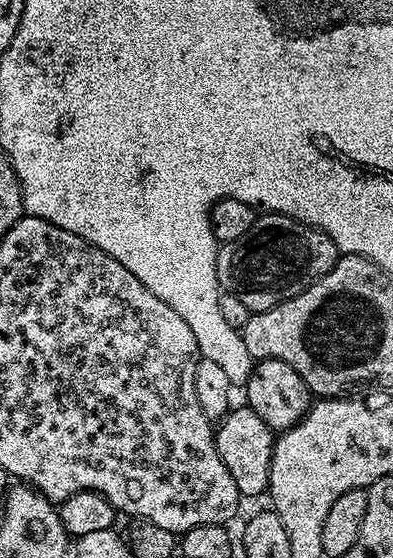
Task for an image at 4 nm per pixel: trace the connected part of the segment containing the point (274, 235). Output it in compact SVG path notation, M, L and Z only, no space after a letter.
M265 212L242 239L223 242L216 251L216 274L221 290L236 296L251 313L261 313L301 293L317 277L326 275L342 256L325 233L301 225L293 217Z

